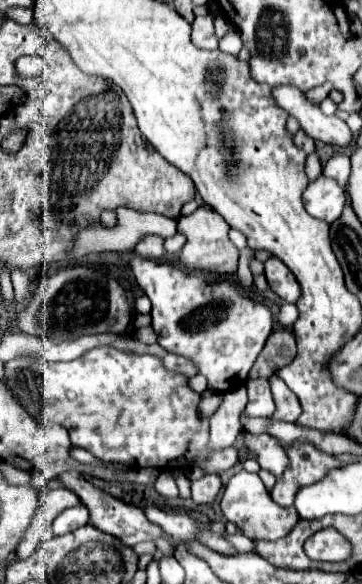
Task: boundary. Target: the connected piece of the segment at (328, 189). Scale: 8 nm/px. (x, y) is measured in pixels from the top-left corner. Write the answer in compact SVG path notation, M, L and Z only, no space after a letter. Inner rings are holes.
M319 176L317 180L309 182L309 186L303 192L305 210L331 224L335 222L345 206L345 188L339 186L335 180L329 180L327 176Z

